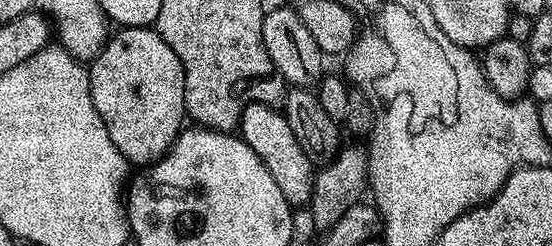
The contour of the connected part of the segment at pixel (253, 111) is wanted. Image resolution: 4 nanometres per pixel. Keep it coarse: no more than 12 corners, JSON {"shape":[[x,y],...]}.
{"shape":[[249,102],[236,130],[291,207],[312,196],[316,164],[285,113]]}

